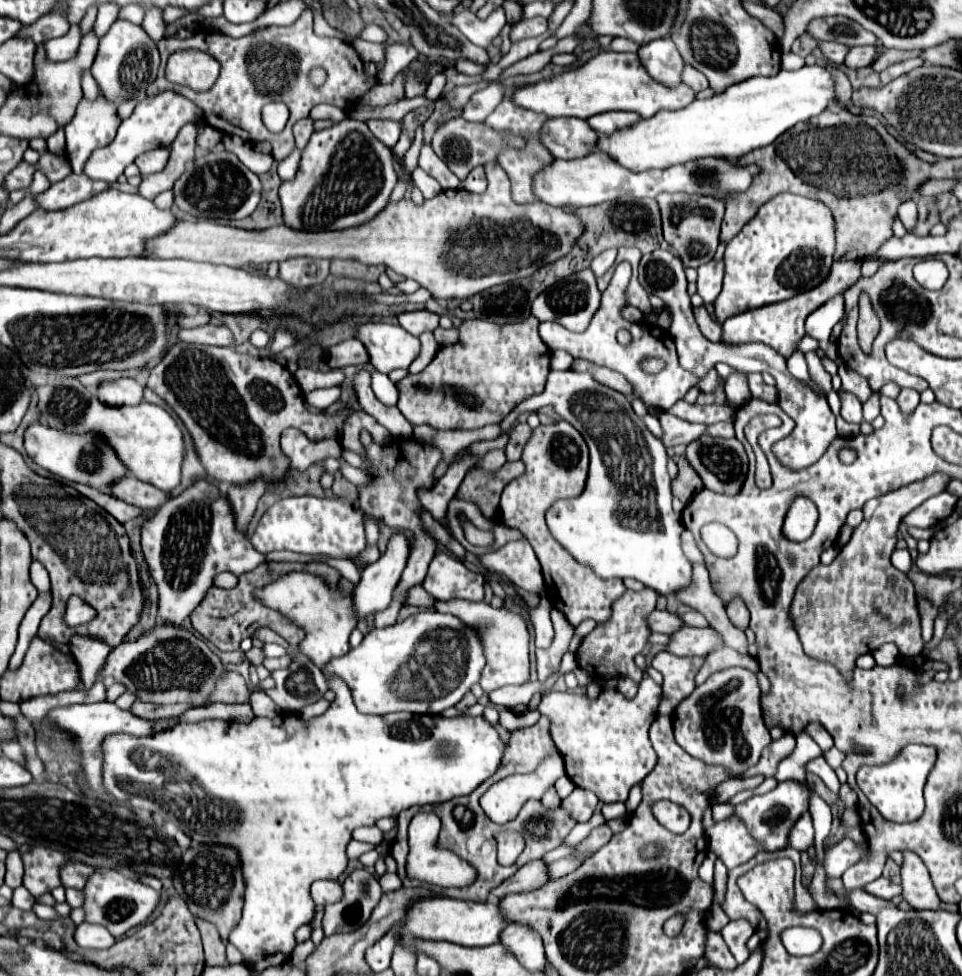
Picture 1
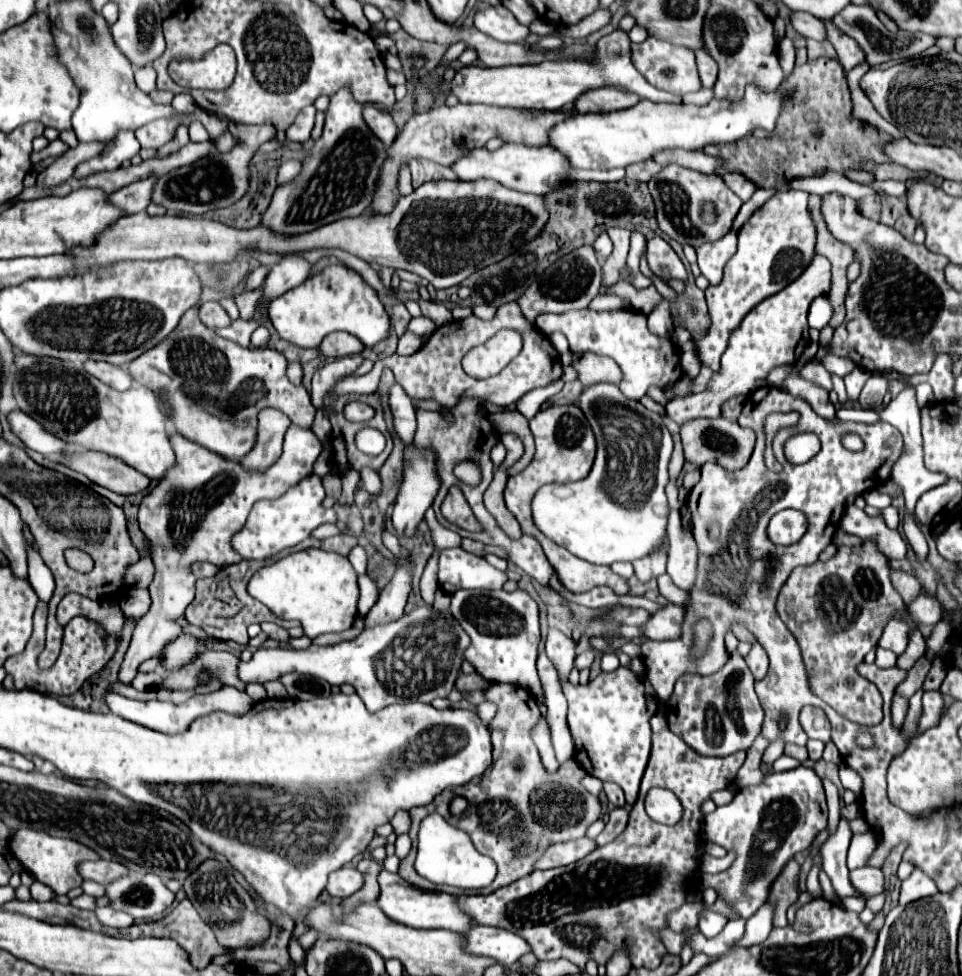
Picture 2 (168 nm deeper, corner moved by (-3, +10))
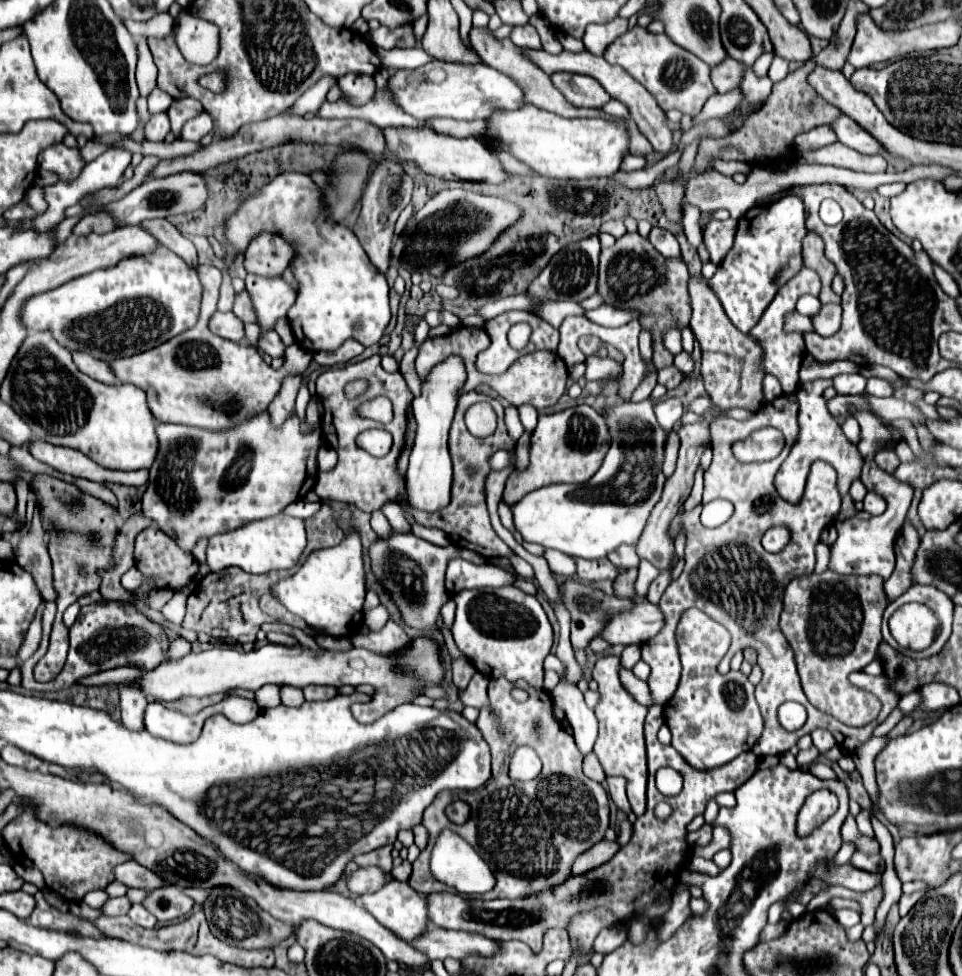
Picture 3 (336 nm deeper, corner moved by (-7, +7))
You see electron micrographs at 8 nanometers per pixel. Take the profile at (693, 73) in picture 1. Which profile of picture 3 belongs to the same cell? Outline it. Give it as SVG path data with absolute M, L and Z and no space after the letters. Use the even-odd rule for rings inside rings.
M726 58L722 64L712 68L712 82L720 94L736 88L744 78L746 66L734 58Z

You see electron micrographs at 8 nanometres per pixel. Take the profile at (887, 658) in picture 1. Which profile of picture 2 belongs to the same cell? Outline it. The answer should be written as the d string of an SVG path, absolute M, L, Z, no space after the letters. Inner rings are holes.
M876 649L876 665L880 667L894 667L896 665L896 655L886 649Z

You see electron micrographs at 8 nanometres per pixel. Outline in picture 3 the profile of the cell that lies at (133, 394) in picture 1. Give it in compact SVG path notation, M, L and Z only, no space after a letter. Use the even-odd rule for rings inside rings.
M72 350L70 354L72 354L72 360L78 366L78 370L88 374L90 378L104 382L104 384L116 384L118 382L116 376L112 376L112 368L106 362L96 360L96 358L88 356L86 352L80 352L80 350Z

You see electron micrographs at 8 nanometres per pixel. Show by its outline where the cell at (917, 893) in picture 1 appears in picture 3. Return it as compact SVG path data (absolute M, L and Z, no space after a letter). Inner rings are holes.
M914 892L914 894L902 894L900 902L898 902L898 908L900 908L900 916L906 916L910 912L910 908L922 898L924 894L922 892Z

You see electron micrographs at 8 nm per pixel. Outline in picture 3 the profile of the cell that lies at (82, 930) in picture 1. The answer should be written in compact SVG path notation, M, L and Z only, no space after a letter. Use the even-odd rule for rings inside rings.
M134 904L132 908L130 908L130 912L128 912L128 916L136 922L136 924L140 924L140 926L146 926L146 928L154 928L156 926L156 918L146 910L146 908L142 908L140 904Z

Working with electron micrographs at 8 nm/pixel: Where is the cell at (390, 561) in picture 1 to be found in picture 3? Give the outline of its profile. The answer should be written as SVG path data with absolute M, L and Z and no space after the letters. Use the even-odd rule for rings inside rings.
M448 356L436 368L430 370L428 378L422 382L422 394L414 398L412 408L418 422L414 448L410 454L410 466L406 472L406 486L408 486L408 500L414 508L420 510L440 510L450 500L450 484L452 484L452 460L448 454L448 430L458 406L460 390L464 388L466 380L466 366L460 356Z

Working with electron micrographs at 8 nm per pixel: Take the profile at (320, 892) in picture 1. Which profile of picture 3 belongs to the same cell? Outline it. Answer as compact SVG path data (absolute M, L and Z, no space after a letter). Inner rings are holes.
M378 866L358 868L348 880L348 890L352 896L360 896L360 894L380 890L388 880L390 880L390 874Z

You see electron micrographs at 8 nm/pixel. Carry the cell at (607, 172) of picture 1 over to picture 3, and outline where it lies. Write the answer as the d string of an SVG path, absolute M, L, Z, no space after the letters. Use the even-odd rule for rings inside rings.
M430 126L422 128L384 128L386 150L396 158L410 162L430 176L444 180L468 180L468 182L490 182L500 184L508 178L502 162L476 138L454 138L434 132Z

